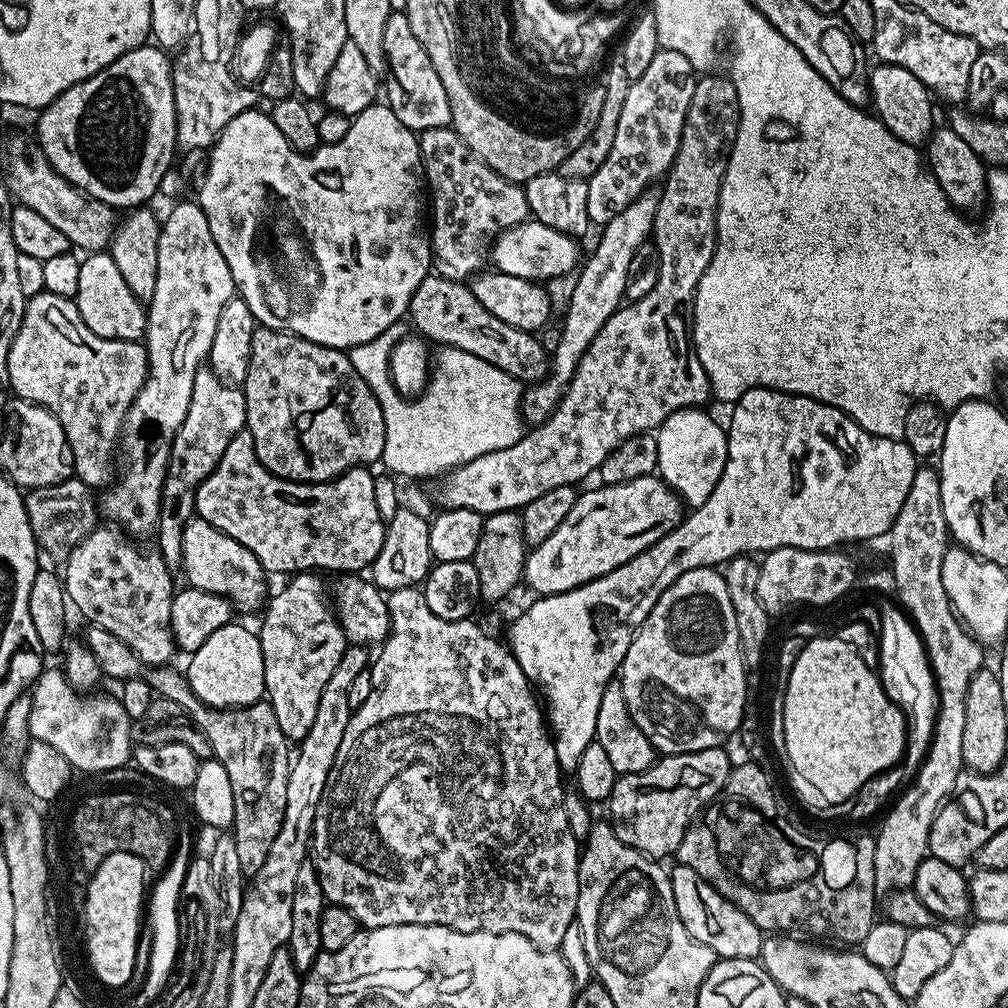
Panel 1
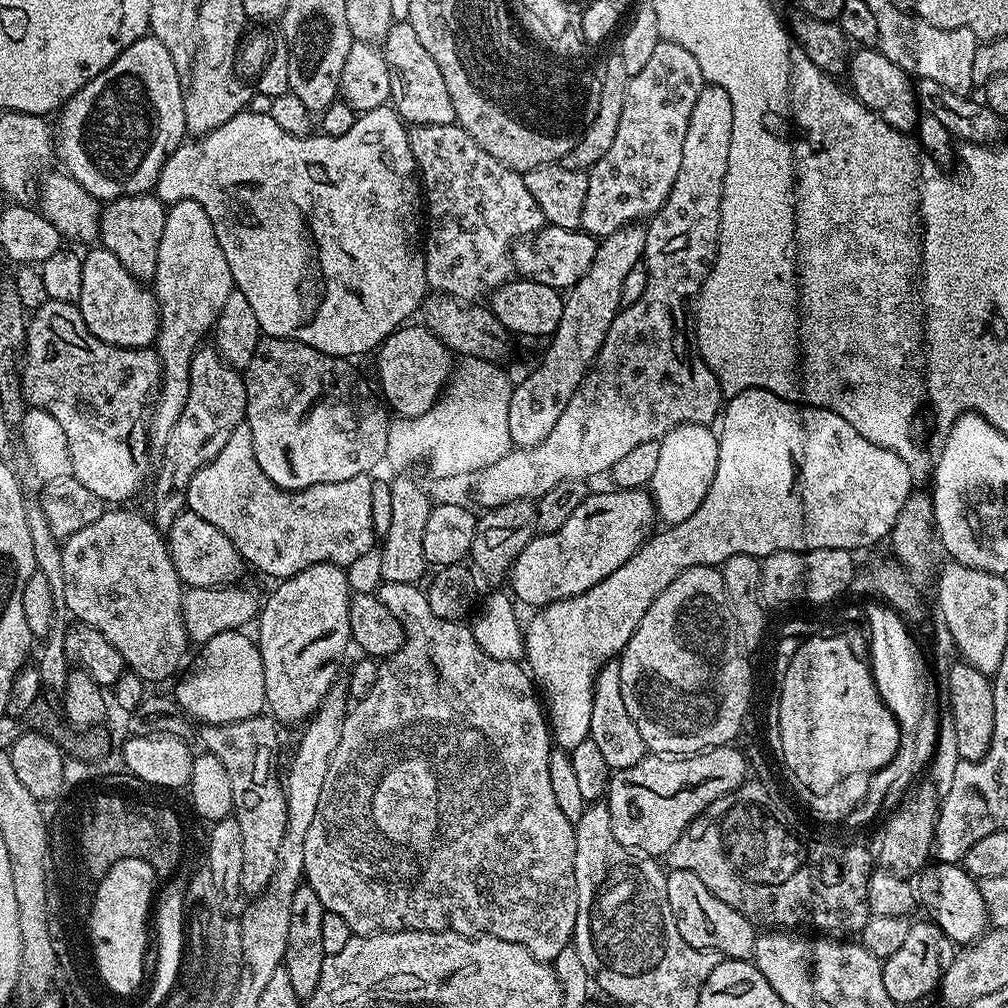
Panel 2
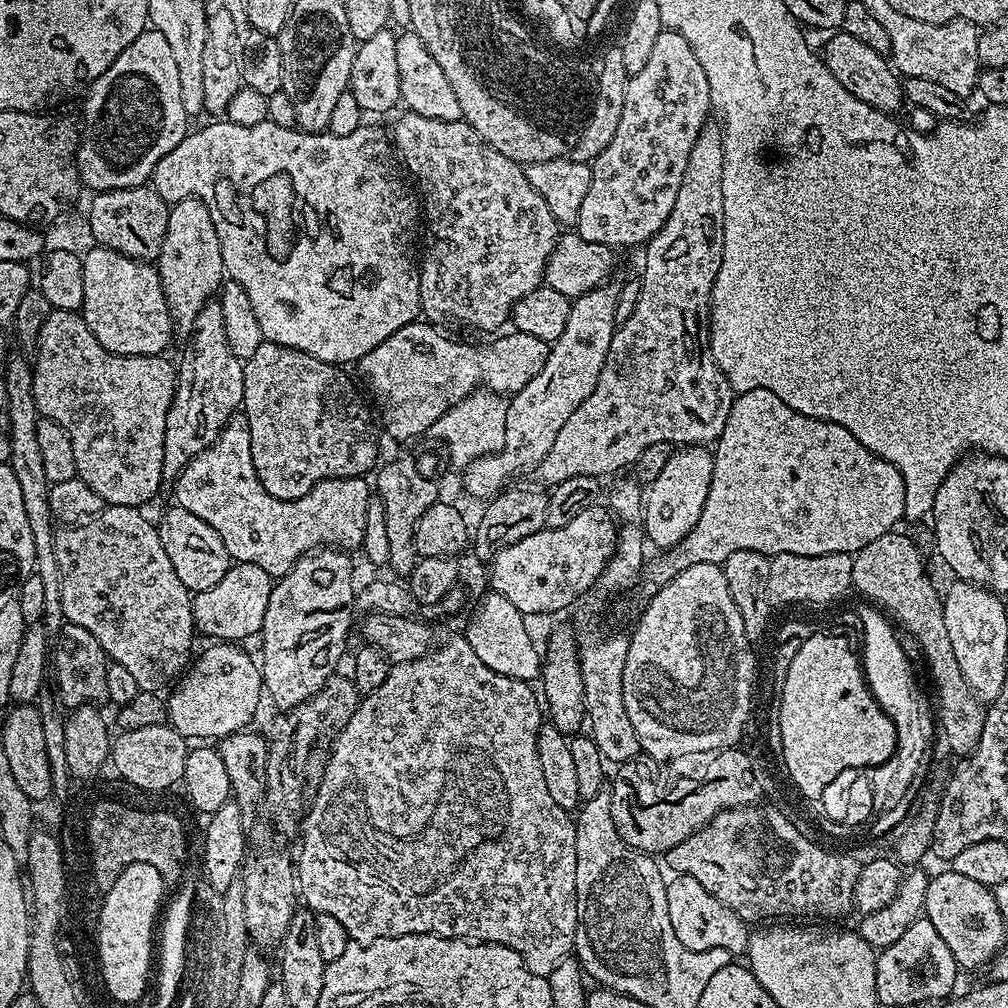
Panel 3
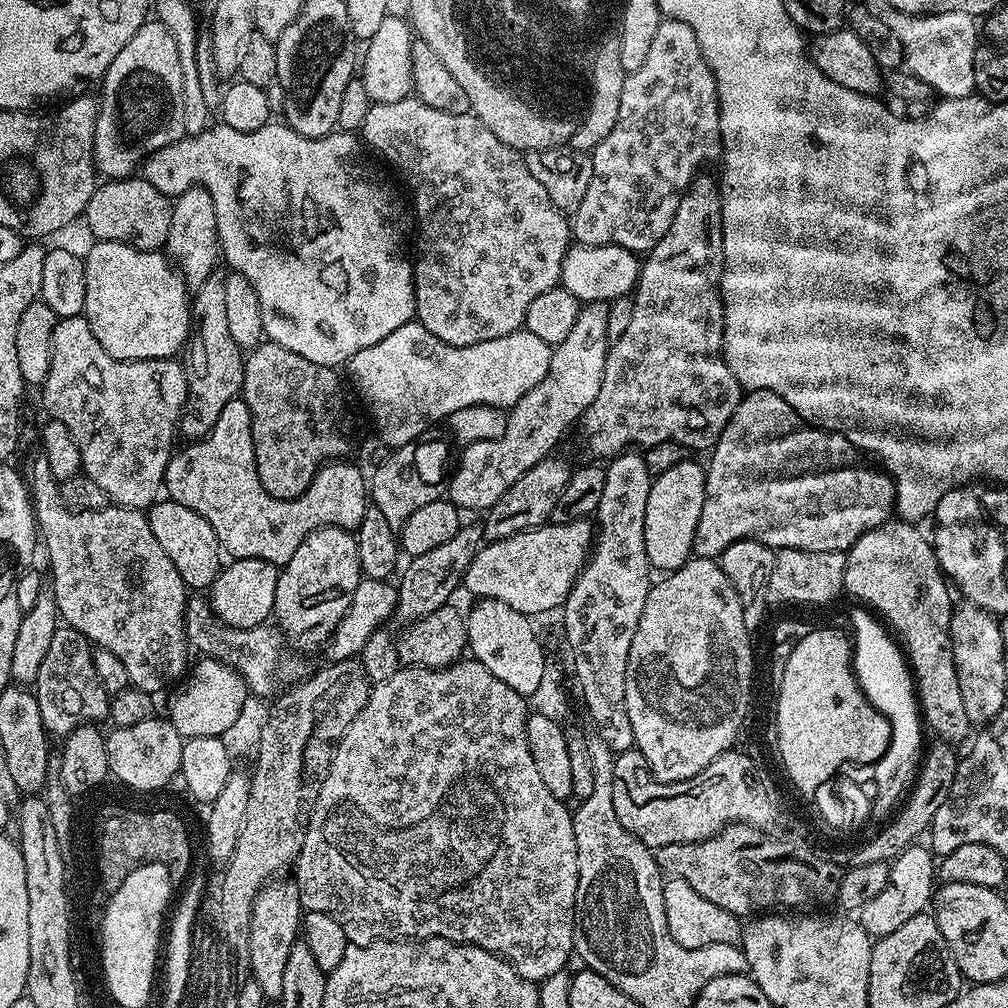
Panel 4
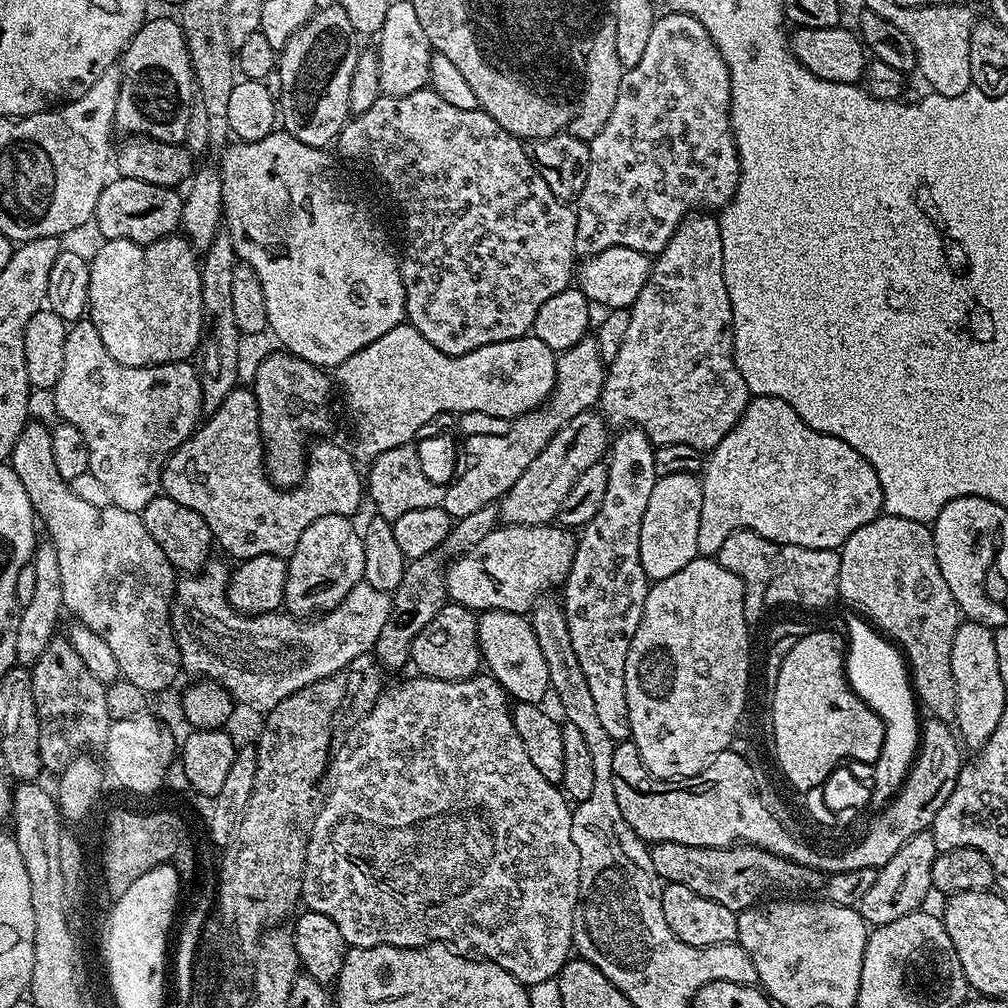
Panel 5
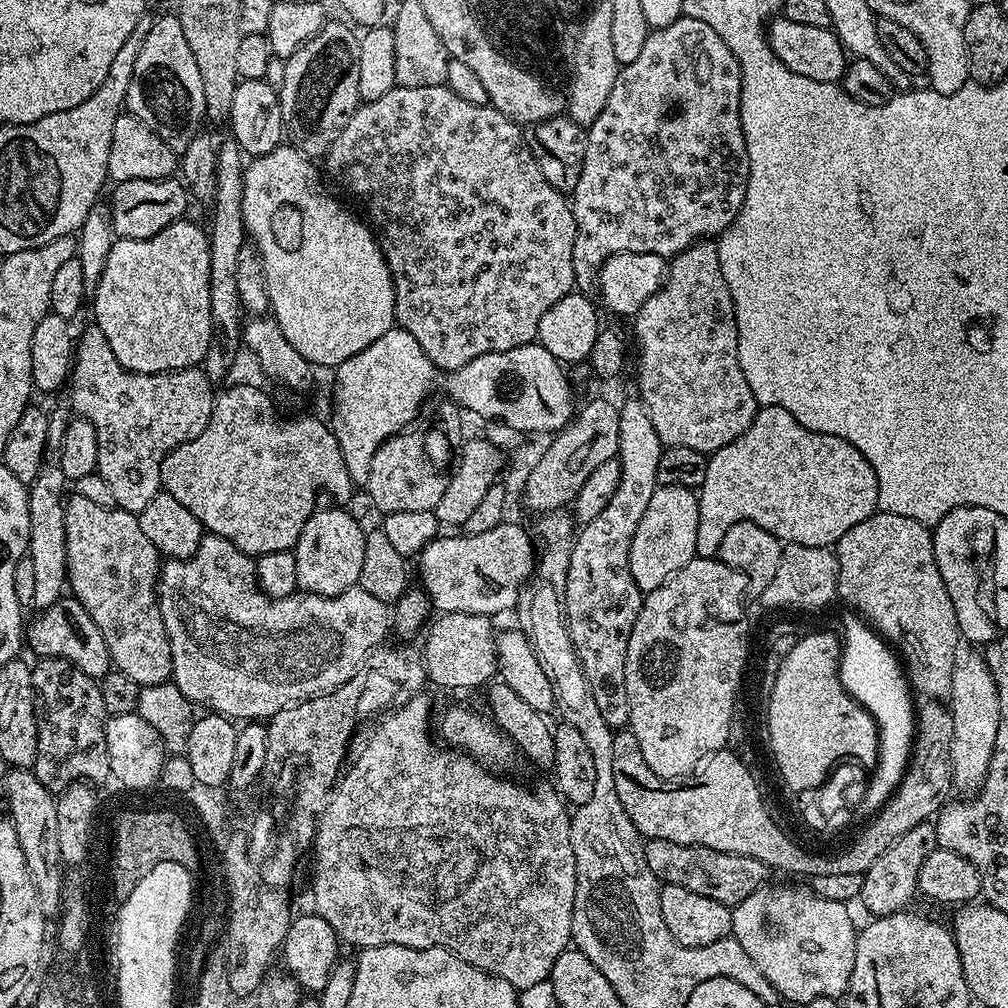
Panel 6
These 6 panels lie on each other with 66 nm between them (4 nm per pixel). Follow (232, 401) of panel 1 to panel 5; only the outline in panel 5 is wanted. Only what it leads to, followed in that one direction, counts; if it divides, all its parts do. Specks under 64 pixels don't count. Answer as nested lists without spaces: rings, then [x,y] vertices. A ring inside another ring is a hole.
[[[226,230],[216,233],[210,242],[207,252],[203,253],[200,265],[202,278],[202,306],[205,317],[210,321],[206,328],[206,335],[198,349],[198,371],[204,412],[211,414],[222,406],[222,402],[233,388],[237,387],[240,376],[240,340],[242,333],[236,329],[234,322],[234,305],[230,295],[234,266],[238,263],[232,236]]]

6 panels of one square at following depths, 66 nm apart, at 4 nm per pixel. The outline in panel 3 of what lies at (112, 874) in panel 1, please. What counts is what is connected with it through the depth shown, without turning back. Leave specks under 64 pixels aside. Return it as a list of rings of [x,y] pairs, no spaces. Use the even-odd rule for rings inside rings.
[[[139,864],[128,868],[124,876],[120,876],[116,888],[112,888],[112,896],[108,896],[108,904],[104,904],[104,921],[100,928],[100,948],[102,958],[108,968],[104,968],[104,976],[108,976],[108,984],[112,984],[112,992],[116,992],[117,1005],[132,1004],[144,996],[144,991],[149,991],[150,976],[148,971],[154,968],[154,933],[158,928],[158,917],[162,912],[162,905],[166,900],[166,889],[162,882],[162,874],[154,870],[154,866]]]

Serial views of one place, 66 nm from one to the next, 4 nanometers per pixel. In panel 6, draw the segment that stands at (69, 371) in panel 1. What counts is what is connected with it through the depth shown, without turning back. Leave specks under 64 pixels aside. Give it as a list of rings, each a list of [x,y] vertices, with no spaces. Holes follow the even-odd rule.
[[[89,326],[84,333],[79,333],[74,344],[72,361],[72,404],[70,408],[79,419],[88,420],[98,434],[98,462],[96,471],[106,478],[110,491],[114,493],[117,508],[139,514],[146,510],[150,498],[161,492],[160,475],[162,462],[178,446],[198,438],[210,422],[212,408],[216,404],[217,393],[212,392],[214,381],[206,375],[203,367],[180,368],[177,372],[131,372],[126,370],[114,358],[106,334],[95,326]]]

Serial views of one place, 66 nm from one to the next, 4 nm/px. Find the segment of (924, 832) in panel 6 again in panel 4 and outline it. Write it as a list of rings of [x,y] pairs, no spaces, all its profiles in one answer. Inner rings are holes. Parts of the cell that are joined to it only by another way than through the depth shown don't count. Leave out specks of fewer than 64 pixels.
[[[920,842],[913,844],[891,861],[884,889],[858,910],[860,925],[866,929],[869,936],[879,938],[894,934],[894,930],[899,930],[905,922],[910,922],[910,918],[921,915],[927,909],[924,907],[933,903],[934,889],[938,884],[938,864],[933,853],[922,845]]]

